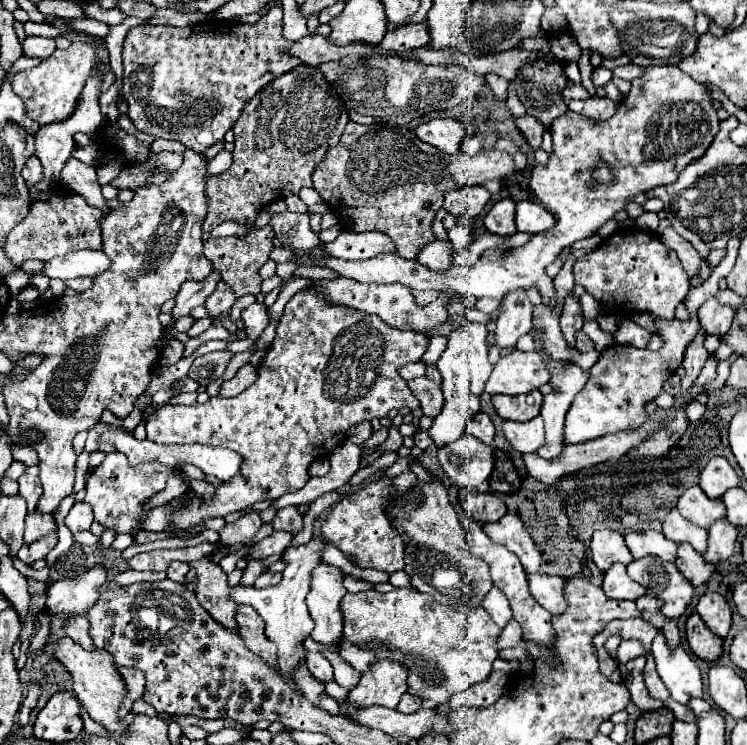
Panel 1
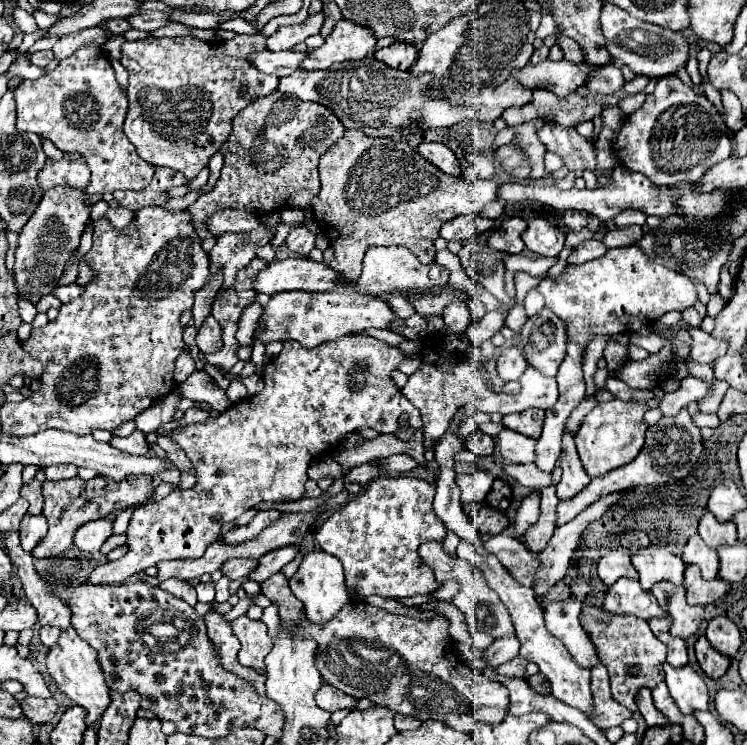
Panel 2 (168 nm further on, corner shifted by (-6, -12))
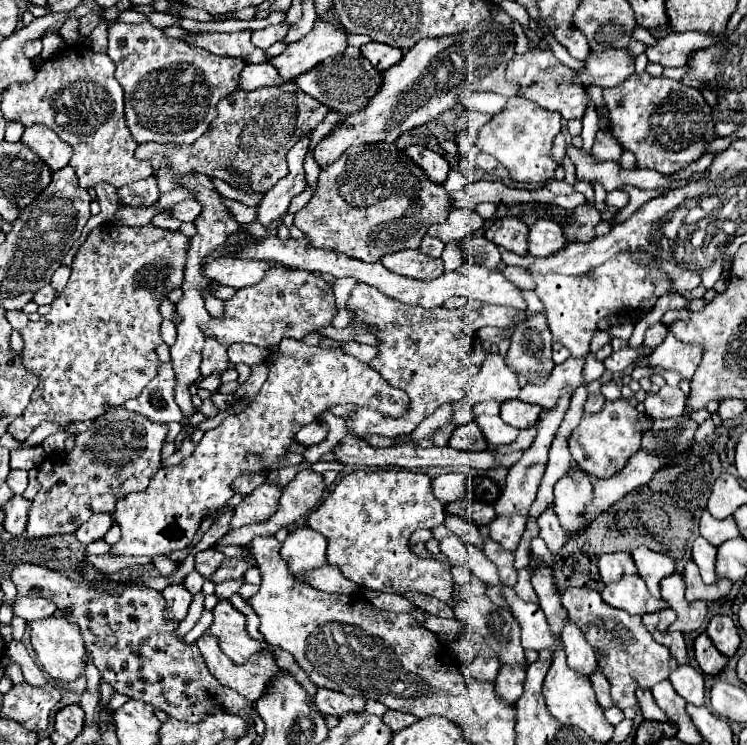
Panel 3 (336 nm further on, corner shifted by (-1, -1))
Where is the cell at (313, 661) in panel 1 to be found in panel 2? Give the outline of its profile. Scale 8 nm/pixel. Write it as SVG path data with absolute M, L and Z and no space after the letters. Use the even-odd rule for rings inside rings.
M322 684L320 692L316 692L316 702L320 708L334 712L340 708L356 708L356 698L344 696L344 692L338 692L338 688L332 688L330 684Z

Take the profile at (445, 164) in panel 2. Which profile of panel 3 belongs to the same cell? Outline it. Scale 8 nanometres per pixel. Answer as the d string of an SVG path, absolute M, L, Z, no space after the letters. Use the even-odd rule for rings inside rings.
M409 145L405 149L405 153L407 153L407 157L411 157L411 161L415 161L415 165L419 165L427 173L427 179L431 183L437 183L437 185L445 183L447 173L449 173L451 167L441 155L429 151L423 145Z

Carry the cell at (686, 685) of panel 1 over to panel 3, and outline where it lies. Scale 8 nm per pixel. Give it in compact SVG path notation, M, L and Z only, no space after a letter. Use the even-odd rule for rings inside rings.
M675 659L669 661L671 675L669 681L673 689L691 705L703 705L705 689L703 689L703 677L699 671L695 671L691 665L679 665Z

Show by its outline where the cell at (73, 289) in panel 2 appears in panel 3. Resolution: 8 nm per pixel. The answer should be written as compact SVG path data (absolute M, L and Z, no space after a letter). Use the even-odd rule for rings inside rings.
M51 285L41 287L41 289L35 293L35 297L33 297L33 301L35 301L37 305L49 305L53 299L55 299L55 291L53 291Z

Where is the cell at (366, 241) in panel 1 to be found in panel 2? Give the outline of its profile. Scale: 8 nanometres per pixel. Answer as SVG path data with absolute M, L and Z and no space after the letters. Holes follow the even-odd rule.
M372 246L366 250L364 256L364 270L358 278L360 292L370 294L370 296L382 296L388 292L402 292L402 290L414 290L414 288L434 288L434 286L444 286L448 282L450 272L432 262L428 266L420 264L416 256L402 246Z

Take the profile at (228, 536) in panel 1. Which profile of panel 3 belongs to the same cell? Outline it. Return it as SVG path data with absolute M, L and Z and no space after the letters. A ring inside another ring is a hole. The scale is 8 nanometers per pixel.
M263 483L249 497L245 497L237 507L231 519L231 529L239 529L243 525L267 521L275 511L281 497L279 483Z

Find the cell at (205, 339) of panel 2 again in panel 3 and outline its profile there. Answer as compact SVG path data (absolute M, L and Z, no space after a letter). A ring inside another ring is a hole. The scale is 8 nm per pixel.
M207 339L203 345L203 361L201 361L201 379L217 373L225 373L229 369L229 359L227 359L227 347L217 343L215 339Z

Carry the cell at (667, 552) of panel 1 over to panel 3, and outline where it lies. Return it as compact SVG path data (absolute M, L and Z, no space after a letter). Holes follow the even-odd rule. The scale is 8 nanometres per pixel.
M637 547L631 555L633 555L633 561L635 561L637 569L639 569L639 577L647 583L653 597L659 599L661 597L659 583L661 583L663 577L673 575L675 563L667 555L655 553L655 551L645 549L645 547Z

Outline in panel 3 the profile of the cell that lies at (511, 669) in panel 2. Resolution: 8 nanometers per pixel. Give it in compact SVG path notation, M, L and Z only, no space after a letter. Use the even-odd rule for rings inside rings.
M505 665L499 669L497 681L495 681L495 691L499 693L499 697L507 699L509 705L513 705L523 693L523 681L525 681L525 669L523 667Z

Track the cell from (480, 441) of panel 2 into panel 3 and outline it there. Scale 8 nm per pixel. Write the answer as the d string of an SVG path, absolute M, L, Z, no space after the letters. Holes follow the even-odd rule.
M471 421L463 427L457 427L449 439L449 447L455 447L455 449L461 449L461 451L485 451L487 443L483 439L483 433L479 431L477 423Z

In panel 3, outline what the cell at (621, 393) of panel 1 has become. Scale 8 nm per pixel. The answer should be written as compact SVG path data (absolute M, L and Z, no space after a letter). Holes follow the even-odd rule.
M625 399L605 401L603 411L581 417L581 423L577 425L577 429L573 431L573 435L569 439L571 455L585 473L607 479L607 477L615 475L619 469L623 469L623 465L629 461L629 457L635 451L639 451L641 433L643 433L643 429L647 429L649 419L651 417L647 417L647 415L639 415L639 411L633 405L629 405Z

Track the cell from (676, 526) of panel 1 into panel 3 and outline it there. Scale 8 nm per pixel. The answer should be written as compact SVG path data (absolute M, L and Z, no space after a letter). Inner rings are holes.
M703 537L695 539L695 543L693 543L693 561L697 563L697 567L701 571L701 579L707 585L717 581L715 555L717 555L717 547L715 545L711 545L709 541L703 541Z

